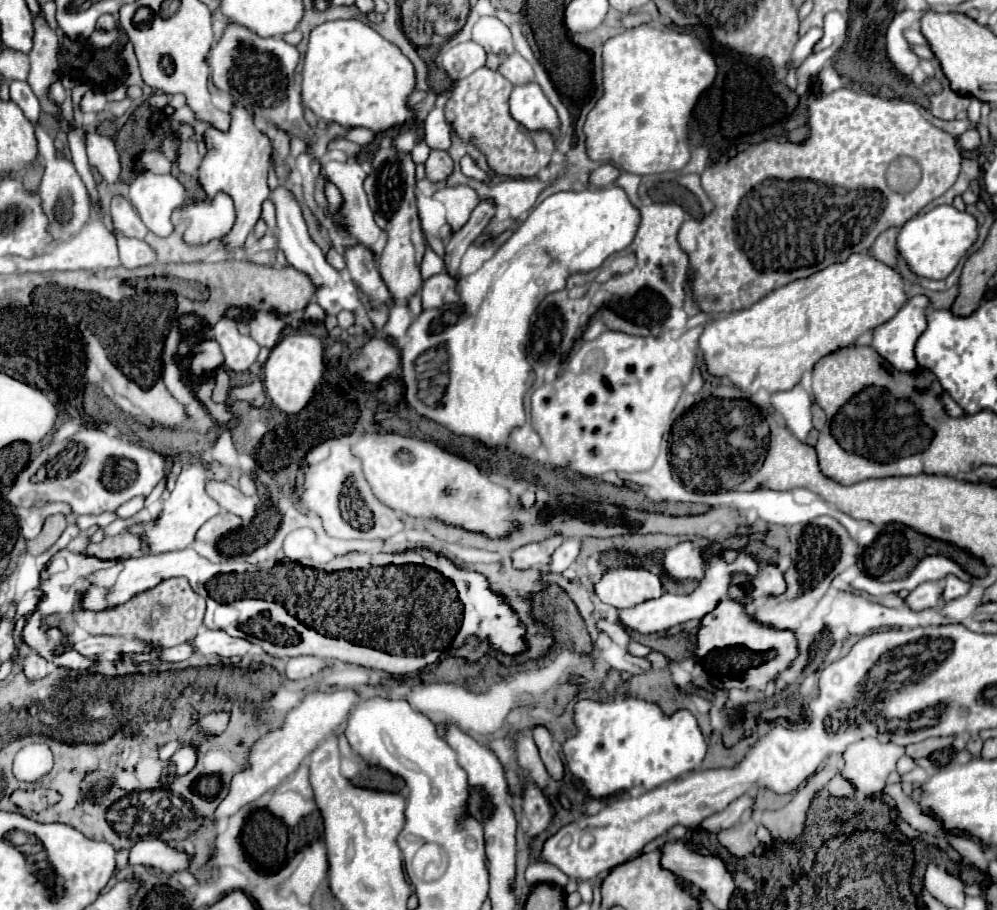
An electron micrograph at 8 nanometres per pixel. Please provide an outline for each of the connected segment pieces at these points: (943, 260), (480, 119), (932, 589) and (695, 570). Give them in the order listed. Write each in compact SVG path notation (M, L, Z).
M940 205L924 215L912 217L900 227L896 251L908 263L914 275L926 279L946 279L954 271L958 261L964 257L964 253L972 247L976 237L978 223L970 213L958 211L952 205Z
M480 67L472 75L452 83L452 95L446 103L446 121L462 141L472 141L486 155L486 161L496 175L534 177L552 161L556 149L554 137L548 131L528 131L512 119L508 111L510 91L512 85L506 77L488 67Z
M930 581L930 583L918 585L918 589L910 591L904 601L912 611L922 611L928 607L934 607L940 599L942 599L942 583Z
M684 541L664 551L662 565L658 569L672 579L700 579L706 565L702 553L690 541Z

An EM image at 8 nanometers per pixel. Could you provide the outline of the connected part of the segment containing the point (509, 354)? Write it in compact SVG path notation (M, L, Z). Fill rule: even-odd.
M614 185L604 189L560 191L546 197L478 271L458 277L458 305L422 311L414 319L400 347L406 407L444 425L454 435L474 439L480 447L496 449L506 445L510 433L526 423L524 395L536 379L526 353L530 315L548 293L564 289L570 275L598 269L606 257L626 249L636 235L638 223L638 209ZM446 311L454 311L458 321L444 327L442 333L430 333L432 323ZM440 345L448 353L448 385L440 403L428 405L418 393L414 361L428 349Z

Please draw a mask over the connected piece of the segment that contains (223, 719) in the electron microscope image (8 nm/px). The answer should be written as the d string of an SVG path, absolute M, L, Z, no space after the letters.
M220 711L220 713L208 713L200 719L198 723L198 731L204 737L214 737L214 735L222 735L226 725L230 721L230 713L228 711Z

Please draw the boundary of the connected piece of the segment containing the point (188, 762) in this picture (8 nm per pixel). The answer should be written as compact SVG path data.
M194 743L180 747L180 749L170 757L170 763L176 767L176 771L174 771L172 775L162 777L162 781L164 781L164 783L172 783L176 777L182 777L182 775L190 773L190 771L196 767L196 759L198 759L196 755L198 755L198 749L196 749Z

